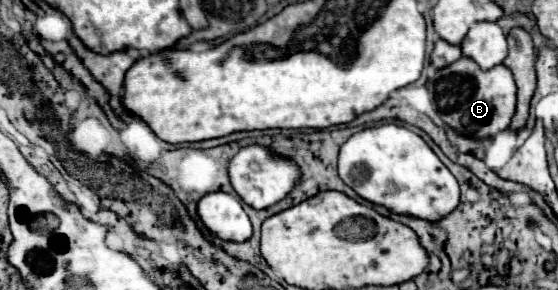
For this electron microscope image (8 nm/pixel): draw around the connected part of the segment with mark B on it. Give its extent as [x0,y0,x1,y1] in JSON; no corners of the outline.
[428,57,516,139]

